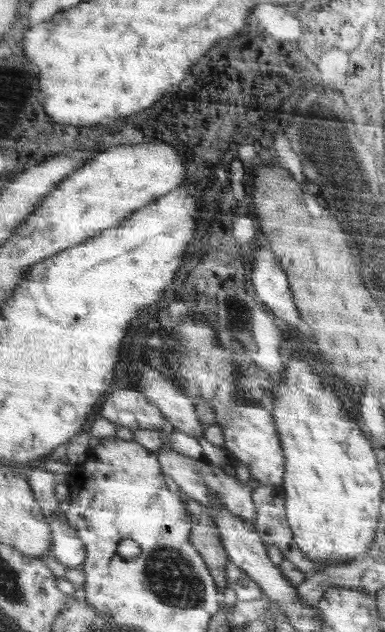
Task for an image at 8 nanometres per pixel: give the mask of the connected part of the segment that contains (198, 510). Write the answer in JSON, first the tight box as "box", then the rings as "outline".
{"box":[186,498,229,589],"outline":[[[186,498],[186,505],[190,505],[190,517],[194,517],[194,545],[198,545],[198,553],[210,561],[210,573],[218,577],[218,589],[223,589],[229,584],[226,576],[226,561],[228,554],[225,552],[221,531],[214,525],[208,507],[198,500]]]}

